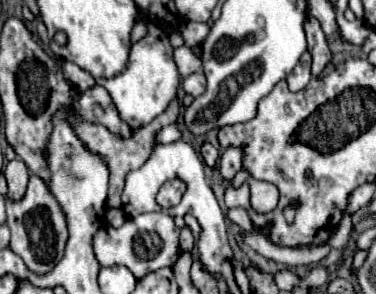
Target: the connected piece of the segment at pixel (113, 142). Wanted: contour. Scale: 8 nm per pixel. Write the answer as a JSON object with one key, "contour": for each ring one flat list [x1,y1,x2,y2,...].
{"contour":[[172,100,170,106,168,106,162,114,154,118,150,124,146,124,146,126,134,130,132,136,130,136,128,140,124,140,124,138,116,138,116,136,114,136,110,130,106,130,104,126,92,126,90,122,80,120,80,116,72,112,72,120,74,120,76,132,80,134,80,138,84,138,86,146,88,146,90,150,96,150,98,154,106,156,106,162,108,162,108,168,110,168,110,192,108,192,108,206,110,206,110,208,120,208,120,206,122,206,122,204,120,204,120,196,122,196,122,188,124,188,124,178,126,178,126,174,132,172,132,170,136,170,136,168,140,168,140,166,148,160,148,156,150,156,150,152,152,152,152,148,154,148,154,144,156,144,156,140,154,140,156,132,158,132,160,128,168,126,168,124,174,124,176,118,178,118,178,100]]}

